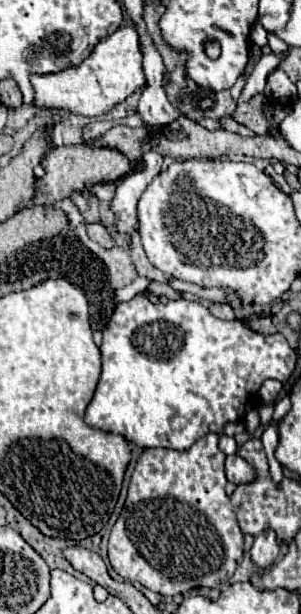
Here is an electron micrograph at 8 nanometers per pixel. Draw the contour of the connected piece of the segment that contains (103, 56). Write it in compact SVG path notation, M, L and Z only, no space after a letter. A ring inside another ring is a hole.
M135 24L129 26L121 26L115 34L111 34L109 38L101 40L93 54L77 68L67 68L65 72L59 74L45 74L45 76L31 76L33 88L35 88L35 106L37 108L67 108L75 114L81 116L89 116L89 118L97 118L103 116L107 112L111 112L117 104L121 104L123 100L127 100L135 90L143 88L147 78L143 74L143 54L139 52L139 32L135 32Z

